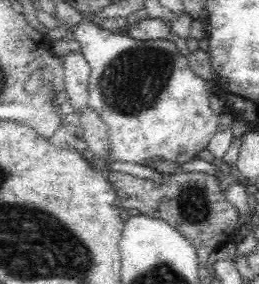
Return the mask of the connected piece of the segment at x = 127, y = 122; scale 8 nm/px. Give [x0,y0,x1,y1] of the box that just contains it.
[74,22,218,167]

